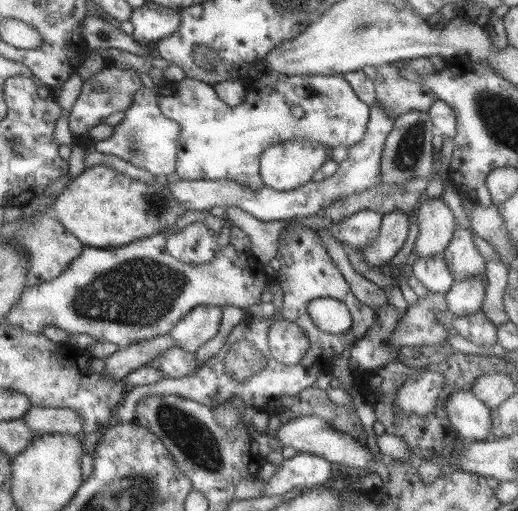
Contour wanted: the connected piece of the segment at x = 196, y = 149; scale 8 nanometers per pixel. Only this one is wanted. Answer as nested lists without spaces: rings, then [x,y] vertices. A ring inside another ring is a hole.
[[[266,74],[266,76],[262,76],[262,78],[258,79],[258,81],[252,81],[252,85],[258,86],[258,91],[256,95],[256,89],[248,89],[248,95],[246,95],[246,99],[248,101],[244,101],[244,103],[239,103],[234,107],[230,107],[226,105],[214,92],[213,87],[210,84],[203,83],[202,81],[198,81],[198,79],[192,79],[188,77],[184,77],[178,83],[167,82],[162,86],[158,87],[159,91],[157,93],[157,106],[159,110],[162,112],[164,117],[171,119],[173,122],[176,122],[179,125],[179,137],[178,137],[178,147],[176,149],[176,165],[175,172],[176,175],[180,178],[180,180],[230,180],[234,183],[239,183],[252,191],[260,191],[263,186],[263,181],[259,176],[259,159],[260,155],[266,148],[278,143],[290,142],[292,140],[308,140],[308,142],[312,142],[312,144],[322,144],[322,146],[326,146],[330,149],[336,148],[336,146],[344,146],[346,148],[350,148],[354,144],[358,144],[362,140],[362,136],[364,135],[366,129],[366,122],[368,119],[368,105],[360,99],[356,98],[356,95],[352,92],[348,83],[343,79],[343,75],[335,74],[335,75],[290,75],[284,76],[284,74]],[[292,107],[301,107],[304,110],[304,115],[299,118],[295,118],[291,114]]]

